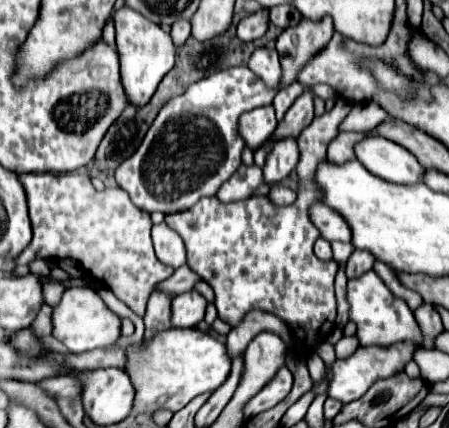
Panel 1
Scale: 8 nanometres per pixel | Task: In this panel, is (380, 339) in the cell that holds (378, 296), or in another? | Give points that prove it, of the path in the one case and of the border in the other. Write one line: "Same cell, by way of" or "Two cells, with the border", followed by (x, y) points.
Same cell, by way of (388, 333)

